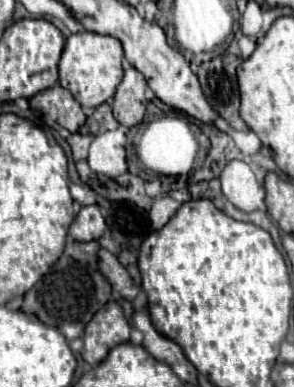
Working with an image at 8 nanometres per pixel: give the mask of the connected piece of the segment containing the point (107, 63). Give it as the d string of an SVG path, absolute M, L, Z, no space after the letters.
M77 32L65 42L59 60L59 84L71 90L73 98L85 108L97 108L107 102L123 80L123 46L113 36L103 36L97 32Z

